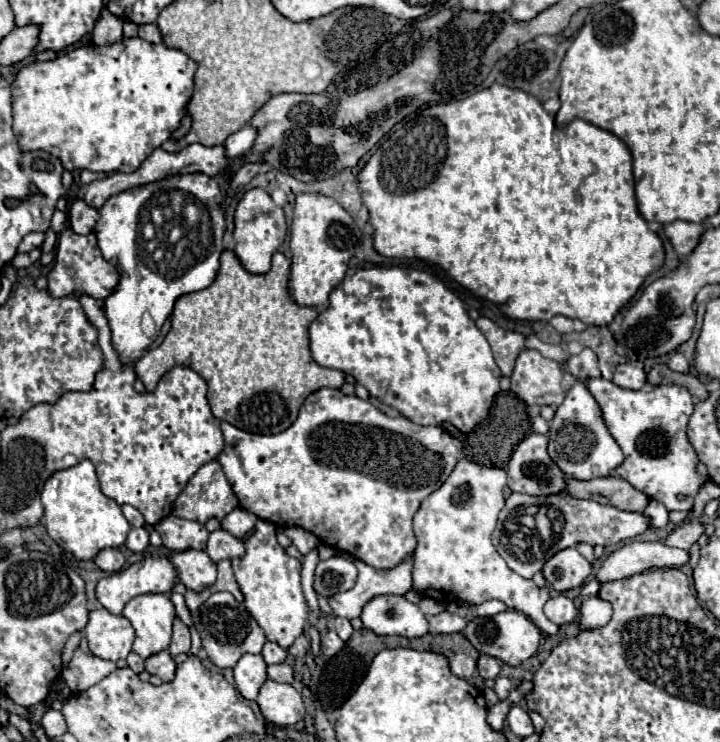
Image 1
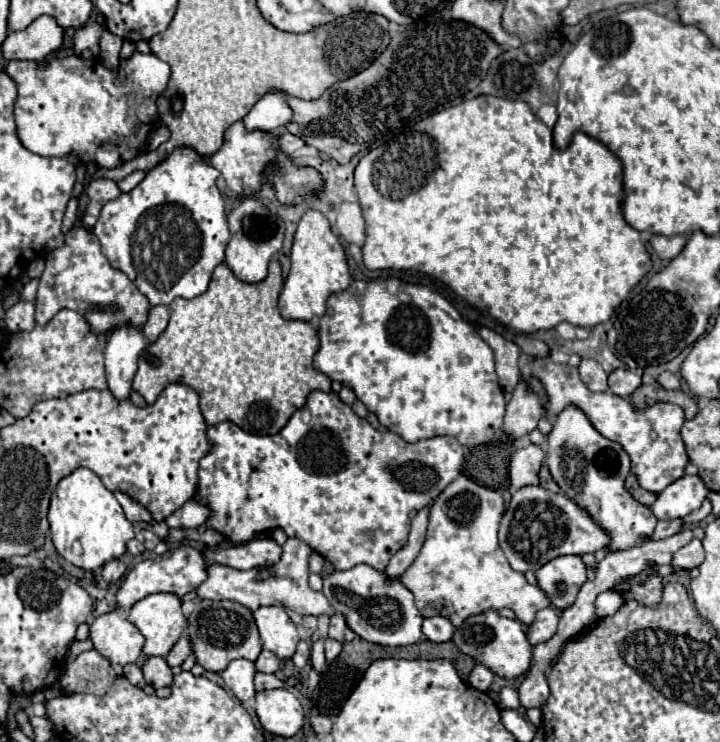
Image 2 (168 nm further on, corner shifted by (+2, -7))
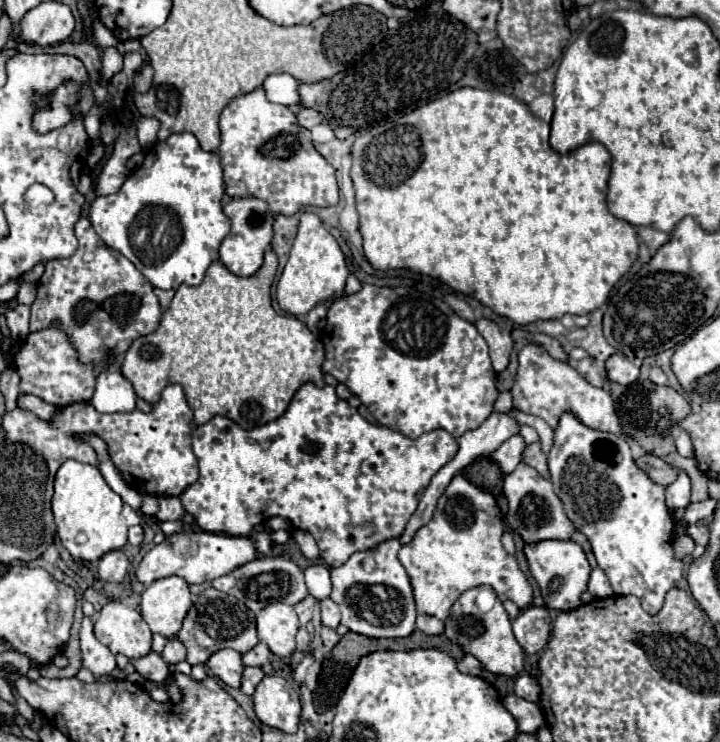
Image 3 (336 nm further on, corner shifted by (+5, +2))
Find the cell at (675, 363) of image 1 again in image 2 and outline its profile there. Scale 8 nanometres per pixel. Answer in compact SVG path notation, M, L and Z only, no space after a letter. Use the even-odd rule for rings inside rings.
M663 371L663 373L657 377L657 381L659 381L665 389L677 389L677 387L681 385L681 379L679 379L675 373L671 373L671 371Z

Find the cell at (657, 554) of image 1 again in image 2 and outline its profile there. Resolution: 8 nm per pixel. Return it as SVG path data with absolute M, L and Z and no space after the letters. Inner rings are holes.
M693 539L689 545L681 547L677 553L673 553L673 559L671 559L671 569L673 573L681 571L681 569L695 569L703 563L703 547L701 547L701 541L699 539Z

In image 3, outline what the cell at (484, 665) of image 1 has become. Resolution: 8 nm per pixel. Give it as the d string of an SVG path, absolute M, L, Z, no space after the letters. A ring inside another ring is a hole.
M466 654L460 662L458 662L458 670L462 672L462 674L470 674L470 676L480 676L480 670L482 670L482 664L474 658L474 656L470 656L470 654Z

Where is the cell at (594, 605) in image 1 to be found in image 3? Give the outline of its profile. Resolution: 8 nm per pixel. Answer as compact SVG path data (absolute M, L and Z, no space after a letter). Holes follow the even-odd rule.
M456 474L440 496L432 520L398 552L398 560L410 576L418 614L446 620L450 606L458 596L482 584L492 586L502 602L512 600L520 610L528 608L532 604L532 586L516 558L504 550L500 542L502 532L504 524L496 500L488 492L478 490L464 476Z

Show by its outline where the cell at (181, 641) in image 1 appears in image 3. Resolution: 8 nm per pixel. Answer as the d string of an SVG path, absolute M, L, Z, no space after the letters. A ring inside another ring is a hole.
M176 638L170 640L162 652L162 658L168 662L168 664L178 664L186 658L186 648L182 646L182 642L178 642Z

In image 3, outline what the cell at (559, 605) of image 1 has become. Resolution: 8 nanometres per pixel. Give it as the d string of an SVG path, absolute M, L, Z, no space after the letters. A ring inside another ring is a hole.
M528 606L518 614L518 618L512 624L512 630L522 650L526 654L536 654L546 646L550 638L550 624L552 620L548 608Z

